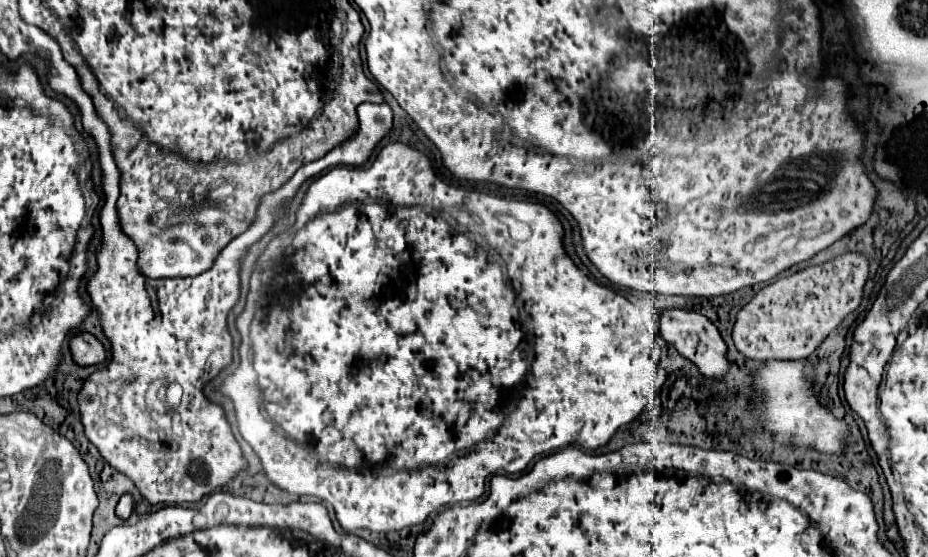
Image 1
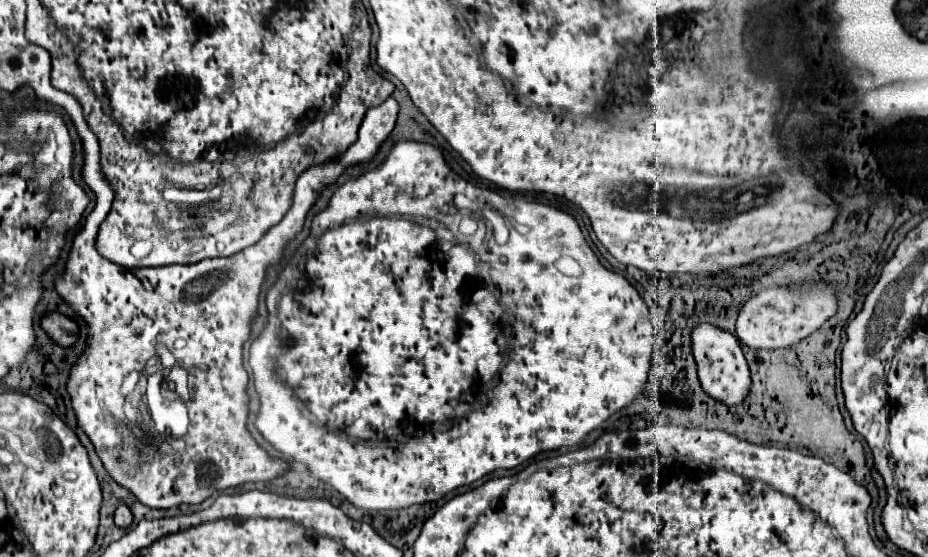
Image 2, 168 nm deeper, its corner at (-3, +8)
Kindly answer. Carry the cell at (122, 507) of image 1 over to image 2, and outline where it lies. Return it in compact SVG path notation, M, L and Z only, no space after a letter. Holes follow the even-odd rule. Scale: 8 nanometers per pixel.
M124 503L118 505L118 509L114 513L114 523L118 527L130 527L130 523L132 523L132 511L130 511L128 505L124 505Z

